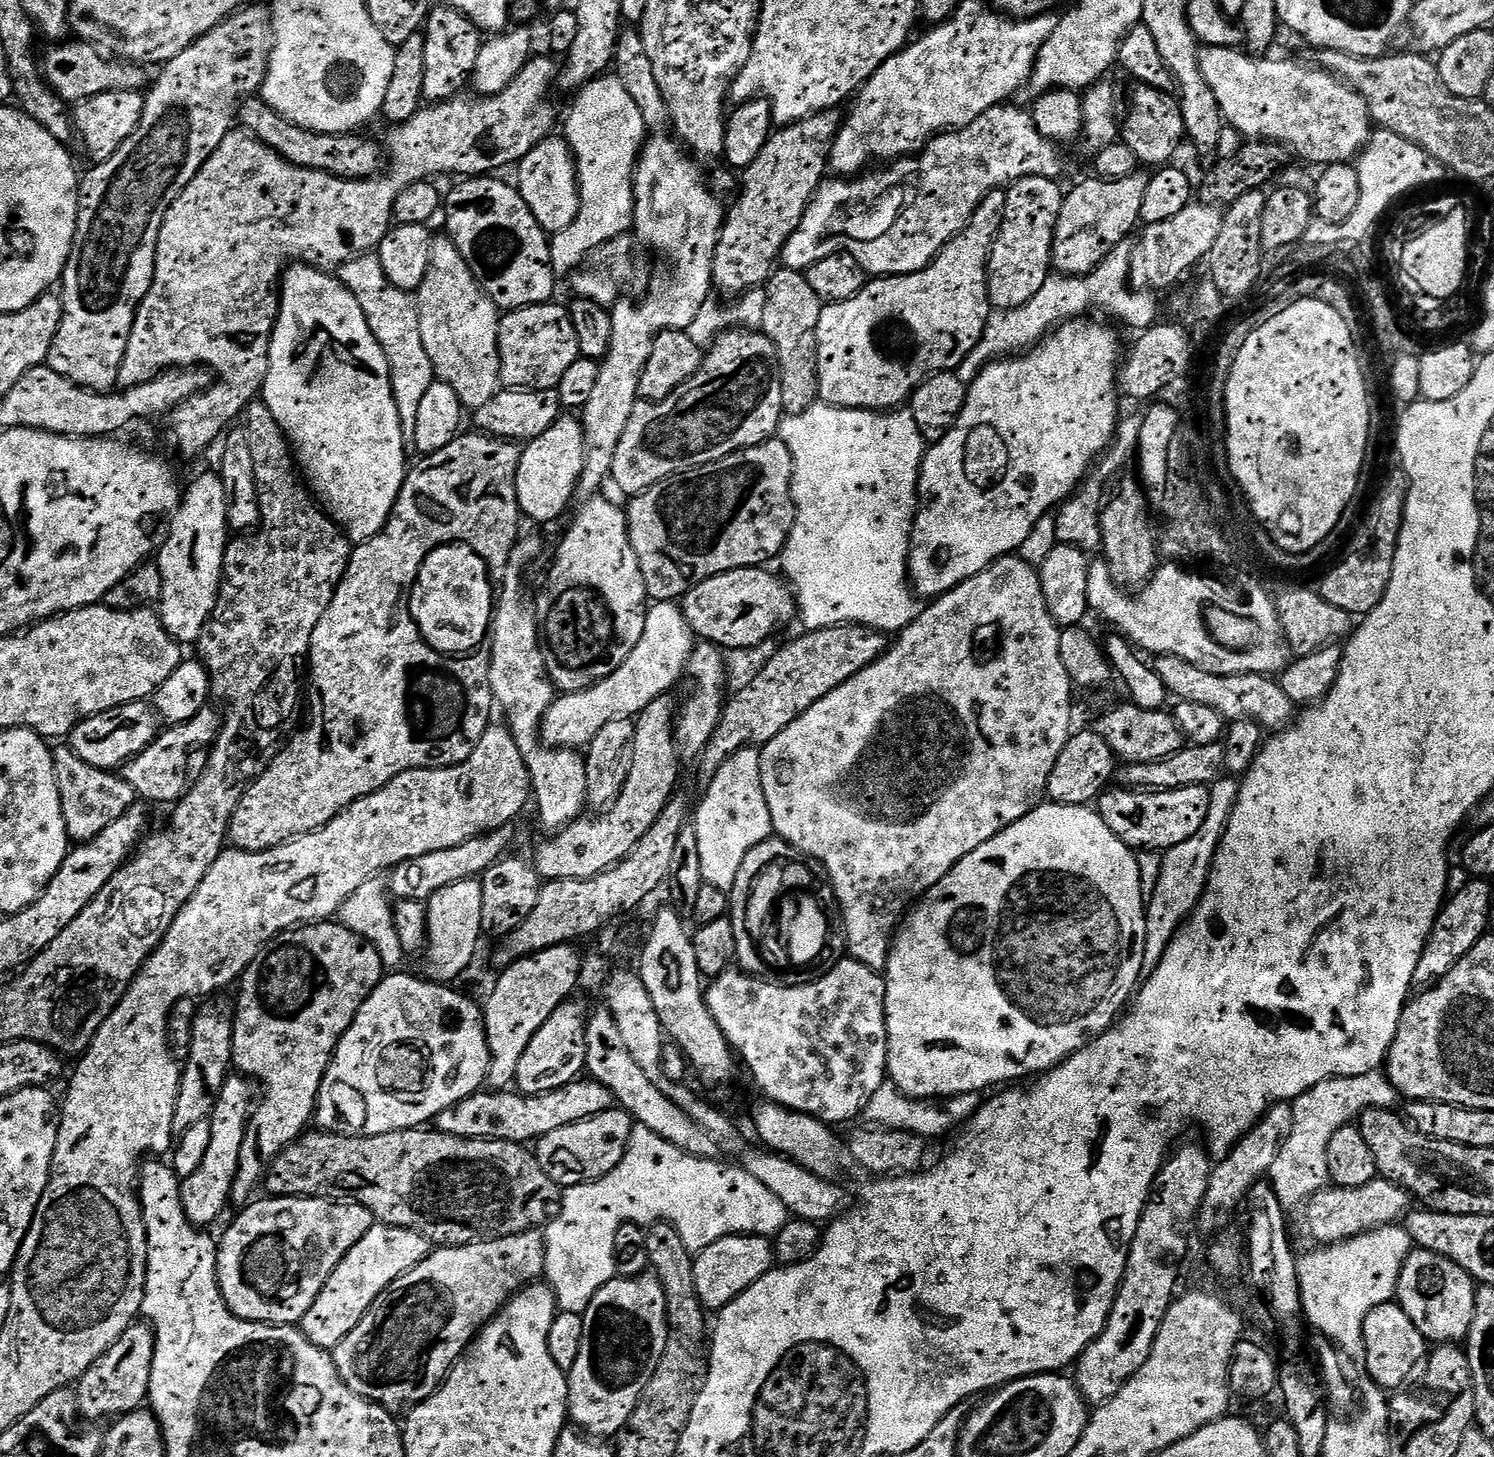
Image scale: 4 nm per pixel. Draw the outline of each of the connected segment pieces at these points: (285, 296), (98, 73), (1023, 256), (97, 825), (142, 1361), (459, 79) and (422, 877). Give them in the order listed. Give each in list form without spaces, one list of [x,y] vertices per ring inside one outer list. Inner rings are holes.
[[[299,262],[293,263],[285,271],[280,281],[280,313],[276,319],[276,325],[272,327],[268,373],[262,389],[262,399],[266,402],[266,406],[270,406],[270,414],[274,414],[278,426],[282,426],[284,435],[288,437],[295,463],[298,465],[307,487],[313,497],[322,505],[324,511],[327,512],[328,517],[340,527],[340,531],[353,542],[363,542],[380,533],[386,526],[388,516],[391,514],[398,494],[404,485],[406,475],[404,447],[406,447],[406,441],[402,434],[402,422],[398,418],[398,406],[394,402],[392,375],[384,348],[378,342],[378,338],[374,338],[374,334],[366,322],[366,314],[362,314],[362,306],[358,306],[358,298],[354,298],[354,294],[350,294],[348,287],[340,283],[331,271],[314,268],[311,264]]]
[[[80,38],[57,43],[55,46],[49,47],[52,49],[49,50],[48,57],[43,57],[42,60],[45,80],[69,105],[75,106],[82,100],[89,100],[92,96],[114,90],[138,92],[149,83],[150,76],[144,73],[147,71],[141,65],[123,58],[113,58],[111,55],[103,56],[94,45],[84,43],[88,42]]]
[[[1027,176],[1007,189],[1006,214],[988,255],[988,300],[993,309],[1027,304],[1053,271],[1054,234],[1065,198],[1058,185],[1050,178]]]
[[[57,747],[52,757],[62,802],[62,818],[66,822],[69,841],[83,842],[102,834],[102,830],[106,830],[110,822],[122,818],[122,814],[126,814],[126,810],[137,803],[136,792],[119,774],[82,762],[82,758],[72,753],[71,747]]]
[[[137,1322],[131,1324],[121,1336],[110,1346],[110,1350],[106,1350],[106,1354],[102,1354],[102,1358],[98,1358],[98,1362],[94,1362],[94,1366],[90,1366],[90,1370],[86,1370],[86,1374],[81,1376],[75,1385],[76,1401],[80,1407],[80,1414],[89,1422],[101,1422],[107,1416],[111,1418],[125,1416],[128,1412],[135,1412],[147,1401],[148,1386],[150,1384],[150,1366],[154,1362],[154,1342],[156,1341],[156,1333],[147,1323]]]
[[[436,6],[428,13],[422,35],[426,42],[426,71],[422,78],[425,101],[456,99],[471,81],[474,62],[478,62],[478,50],[482,43],[480,29],[476,28],[474,22],[470,22],[470,18],[463,16],[457,8]]]
[[[505,826],[494,832],[486,832],[475,836],[458,846],[450,846],[450,850],[434,850],[434,854],[422,854],[422,858],[410,858],[396,865],[391,873],[390,892],[396,900],[427,901],[438,890],[450,886],[454,882],[475,880],[483,876],[491,864],[496,863],[509,851],[508,843],[512,840],[511,827]],[[508,848],[508,849],[507,849]]]

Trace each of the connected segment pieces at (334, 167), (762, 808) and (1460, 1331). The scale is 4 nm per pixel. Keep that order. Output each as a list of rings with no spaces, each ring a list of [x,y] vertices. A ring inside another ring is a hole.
[[[248,98],[241,103],[238,120],[257,140],[299,168],[318,170],[331,176],[340,176],[343,180],[371,180],[373,176],[381,175],[386,164],[385,149],[360,136],[364,134],[307,132],[302,126],[279,116],[266,101],[259,98]]]
[[[739,748],[718,770],[716,777],[707,781],[706,788],[708,793],[704,801],[694,808],[694,827],[698,834],[698,855],[704,883],[731,893],[738,870],[742,870],[742,858],[773,835],[770,806],[766,806],[766,794],[762,790],[760,748]]]
[[[1414,1250],[1400,1271],[1395,1299],[1400,1309],[1418,1326],[1425,1341],[1433,1345],[1467,1341],[1474,1322],[1477,1285],[1462,1266],[1433,1252]],[[1433,1340],[1433,1341],[1432,1341]]]

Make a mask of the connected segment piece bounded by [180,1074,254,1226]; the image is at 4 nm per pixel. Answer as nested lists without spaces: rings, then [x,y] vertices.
[[[230,1074],[226,1078],[226,1082],[222,1086],[222,1090],[218,1094],[218,1098],[216,1099],[216,1108],[212,1111],[211,1117],[208,1120],[208,1125],[210,1126],[210,1146],[206,1146],[206,1154],[202,1154],[202,1162],[198,1162],[198,1170],[194,1170],[194,1174],[190,1174],[189,1176],[183,1177],[180,1181],[180,1193],[182,1194],[182,1210],[186,1210],[186,1218],[190,1223],[197,1226],[212,1226],[208,1224],[212,1224],[216,1219],[220,1216],[220,1211],[223,1210],[224,1207],[229,1207],[230,1201],[232,1199],[232,1180],[236,1176],[237,1170],[240,1168],[240,1155],[242,1154],[242,1146],[249,1139],[250,1136],[250,1125],[252,1122],[252,1114],[254,1111],[254,1096],[252,1100],[252,1088],[254,1092],[254,1084],[251,1079],[245,1078],[239,1074]]]

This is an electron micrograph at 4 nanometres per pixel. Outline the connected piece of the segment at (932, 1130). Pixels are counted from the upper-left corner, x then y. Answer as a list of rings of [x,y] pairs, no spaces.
[[[886,1082],[874,1094],[874,1098],[870,1098],[863,1115],[868,1116],[869,1122],[872,1123],[869,1125],[894,1132],[912,1132],[915,1136],[931,1138],[931,1136],[944,1136],[947,1132],[955,1133],[968,1123],[968,1119],[980,1108],[981,1102],[982,1096],[978,1092],[942,1096],[935,1100],[914,1100],[911,1096],[899,1092],[892,1083]]]

